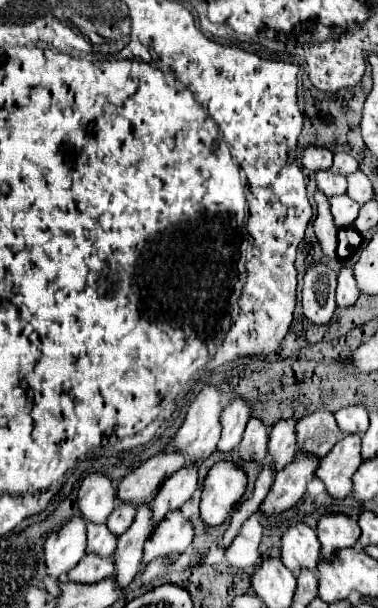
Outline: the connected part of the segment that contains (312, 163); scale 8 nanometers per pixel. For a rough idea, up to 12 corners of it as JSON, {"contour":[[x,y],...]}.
{"contour":[[322,145],[302,149],[302,165],[310,171],[328,169],[332,151]]}

